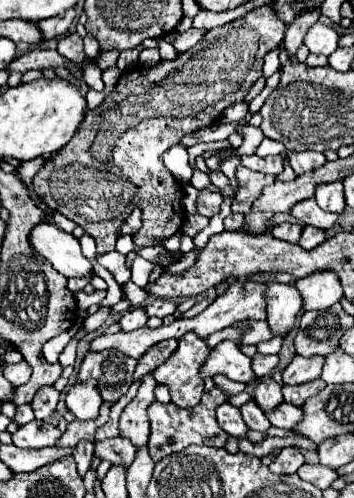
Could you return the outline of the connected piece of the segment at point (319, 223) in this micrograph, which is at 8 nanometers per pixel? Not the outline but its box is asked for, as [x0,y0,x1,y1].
[290,199,336,229]

